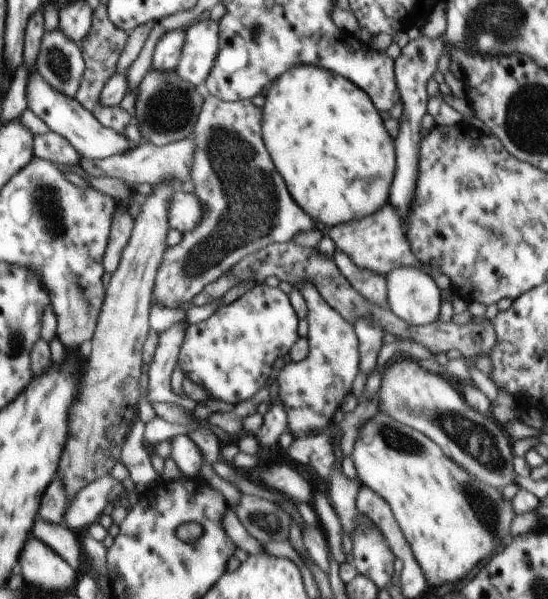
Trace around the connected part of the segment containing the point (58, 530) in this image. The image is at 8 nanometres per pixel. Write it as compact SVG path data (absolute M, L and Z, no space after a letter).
M38 521L38 533L34 533L34 537L38 537L40 541L46 541L46 545L50 545L50 549L65 558L75 570L80 569L83 550L80 549L81 541L66 525L50 525L50 523Z

